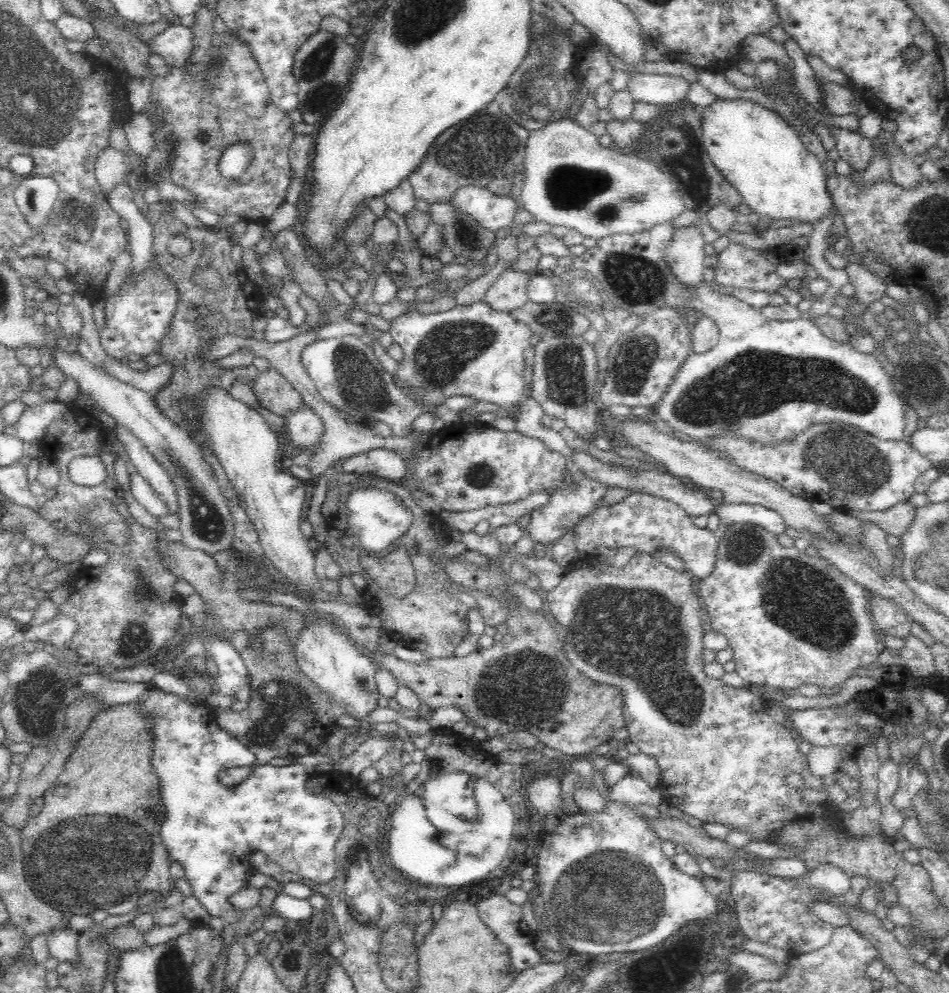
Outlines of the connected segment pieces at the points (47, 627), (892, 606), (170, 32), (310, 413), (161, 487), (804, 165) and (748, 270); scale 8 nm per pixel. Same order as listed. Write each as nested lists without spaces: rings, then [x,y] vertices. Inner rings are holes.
[[[59,612],[54,619],[40,625],[29,625],[29,628],[37,638],[37,646],[45,648],[45,645],[50,643],[61,649],[71,640],[76,626],[73,620],[65,618]]]
[[[867,590],[868,610],[872,616],[875,628],[886,631],[886,634],[907,640],[911,634],[913,618],[898,607],[891,599],[884,599],[880,595]]]
[[[170,26],[166,31],[162,30],[152,42],[149,44],[149,49],[152,53],[160,54],[165,58],[169,66],[180,67],[183,70],[186,59],[190,56],[194,47],[194,31],[188,26]]]
[[[309,405],[290,409],[283,416],[283,420],[290,432],[290,441],[300,451],[312,449],[313,445],[321,441],[321,436],[325,432],[323,420]]]
[[[116,423],[115,426],[118,441],[124,443],[126,455],[136,468],[136,473],[150,484],[156,496],[159,496],[160,503],[166,507],[168,514],[179,516],[180,505],[178,505],[177,491],[165,468],[155,460],[145,445],[127,428],[120,423]]]
[[[718,98],[704,109],[704,120],[701,120],[704,130],[703,145],[715,167],[734,186],[742,202],[752,211],[768,220],[789,218],[811,225],[828,212],[835,212],[827,189],[829,179],[824,172],[824,164],[808,150],[796,130],[777,112],[747,98]]]
[[[730,241],[728,247],[716,254],[713,282],[731,290],[776,292],[784,280],[776,274],[776,266],[770,264],[756,250]]]

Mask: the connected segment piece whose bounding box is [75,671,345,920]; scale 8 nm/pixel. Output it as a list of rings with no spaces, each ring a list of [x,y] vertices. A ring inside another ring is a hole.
[[[102,671],[96,674],[80,674],[75,680],[75,692],[79,698],[85,698],[89,702],[93,702],[95,706],[95,713],[103,711],[104,709],[113,707],[114,705],[134,703],[136,705],[136,711],[140,713],[146,722],[153,722],[152,731],[152,760],[150,760],[150,768],[154,771],[156,778],[158,778],[159,784],[159,802],[162,802],[163,806],[163,822],[160,830],[162,837],[162,844],[166,847],[166,854],[169,858],[178,860],[182,866],[184,866],[185,877],[188,879],[192,895],[202,903],[202,906],[206,908],[206,911],[212,916],[220,916],[224,920],[238,920],[240,916],[236,914],[236,909],[232,907],[228,898],[232,894],[236,894],[242,887],[246,887],[248,871],[254,871],[252,865],[252,854],[254,852],[262,851],[272,862],[276,862],[283,870],[298,874],[302,878],[306,878],[312,883],[326,883],[330,882],[335,876],[335,844],[341,836],[342,829],[345,826],[345,819],[342,816],[341,809],[337,804],[334,804],[332,799],[324,796],[310,793],[306,788],[307,780],[312,772],[315,772],[314,766],[300,765],[298,763],[290,763],[285,766],[273,766],[272,764],[261,764],[257,762],[257,756],[244,746],[241,741],[233,735],[230,730],[222,729],[217,723],[217,714],[213,712],[212,705],[210,708],[200,706],[199,704],[190,704],[183,698],[176,696],[175,694],[168,694],[158,690],[151,682],[148,683],[134,683],[129,681],[112,681],[108,677],[102,675]],[[258,765],[258,768],[252,772],[244,781],[240,784],[236,784],[232,787],[224,786],[218,781],[218,774],[222,770],[228,770],[228,768],[234,768],[234,766],[252,766]]]

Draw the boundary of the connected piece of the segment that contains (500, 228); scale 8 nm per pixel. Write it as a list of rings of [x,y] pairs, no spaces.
[[[461,187],[452,199],[449,200],[452,206],[455,206],[460,212],[464,214],[469,214],[474,217],[474,220],[487,228],[492,230],[495,234],[499,232],[506,232],[513,226],[514,214],[516,214],[516,209],[519,205],[517,200],[512,199],[512,197],[496,195],[492,193],[487,187]]]

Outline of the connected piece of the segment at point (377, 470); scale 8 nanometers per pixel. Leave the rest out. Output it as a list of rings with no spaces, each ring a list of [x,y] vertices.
[[[373,449],[352,456],[338,469],[342,473],[357,473],[364,476],[373,473],[385,482],[385,479],[401,480],[407,474],[407,464],[400,453],[386,449]]]

